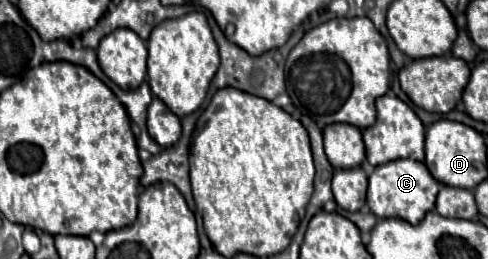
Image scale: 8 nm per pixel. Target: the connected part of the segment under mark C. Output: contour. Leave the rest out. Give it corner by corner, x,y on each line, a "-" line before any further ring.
397,159
375,167
375,171
369,175
367,205
379,219
397,217
411,225
417,225
425,217
425,213
435,209
435,197
439,193
439,187
441,185
431,177
425,163
413,159

